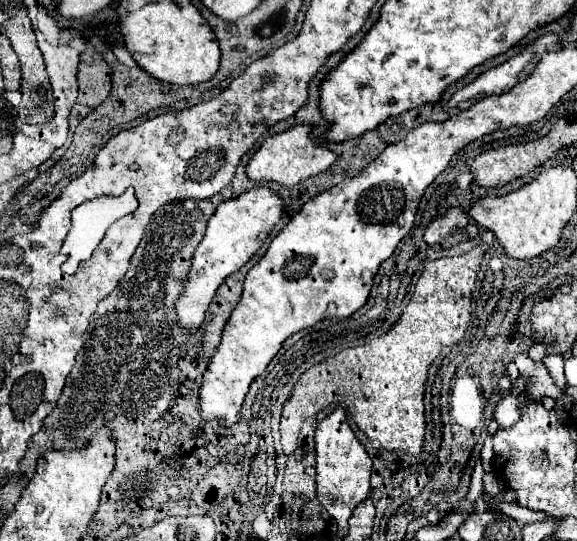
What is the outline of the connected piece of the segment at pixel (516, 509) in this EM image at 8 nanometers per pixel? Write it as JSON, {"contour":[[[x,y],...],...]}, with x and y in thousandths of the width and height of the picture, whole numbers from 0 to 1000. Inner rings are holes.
{"contour":[[[853,928],[853,932],[856,932],[860,939],[867,939],[873,950],[880,950],[880,954],[887,954],[891,961],[901,961],[901,965],[908,965],[908,969],[919,969],[919,965],[950,957],[950,954],[939,950],[939,946],[925,946],[925,943],[915,943],[915,939],[898,935],[898,932],[880,932],[880,928],[870,928],[870,932]]]}

